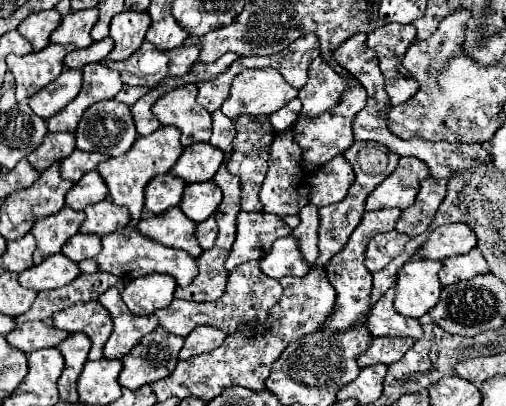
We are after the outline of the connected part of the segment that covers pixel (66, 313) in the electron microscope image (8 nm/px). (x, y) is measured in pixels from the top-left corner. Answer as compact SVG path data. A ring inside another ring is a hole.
M98 301L82 303L76 307L68 307L64 311L58 311L54 317L54 325L58 329L64 329L68 333L82 331L92 339L90 359L96 361L102 357L102 347L112 333L112 319L104 307L100 307Z

